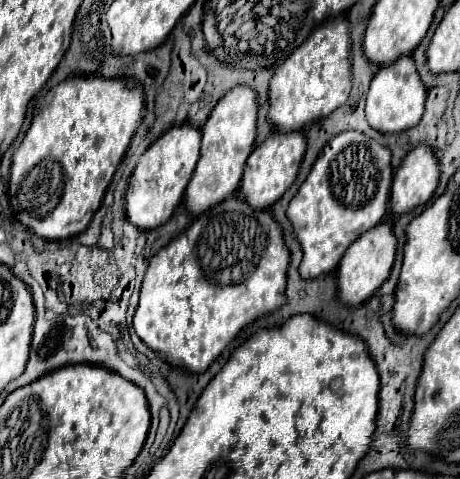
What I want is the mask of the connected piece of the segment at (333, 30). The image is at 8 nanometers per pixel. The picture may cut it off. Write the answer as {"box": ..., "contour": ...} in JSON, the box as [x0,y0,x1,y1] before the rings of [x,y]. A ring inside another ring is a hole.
{"box":[267,18,351,132],"contour":[[[331,18],[315,28],[305,44],[275,70],[269,88],[267,122],[281,132],[295,132],[337,110],[349,98],[351,90],[349,50],[351,38],[345,18]]]}

